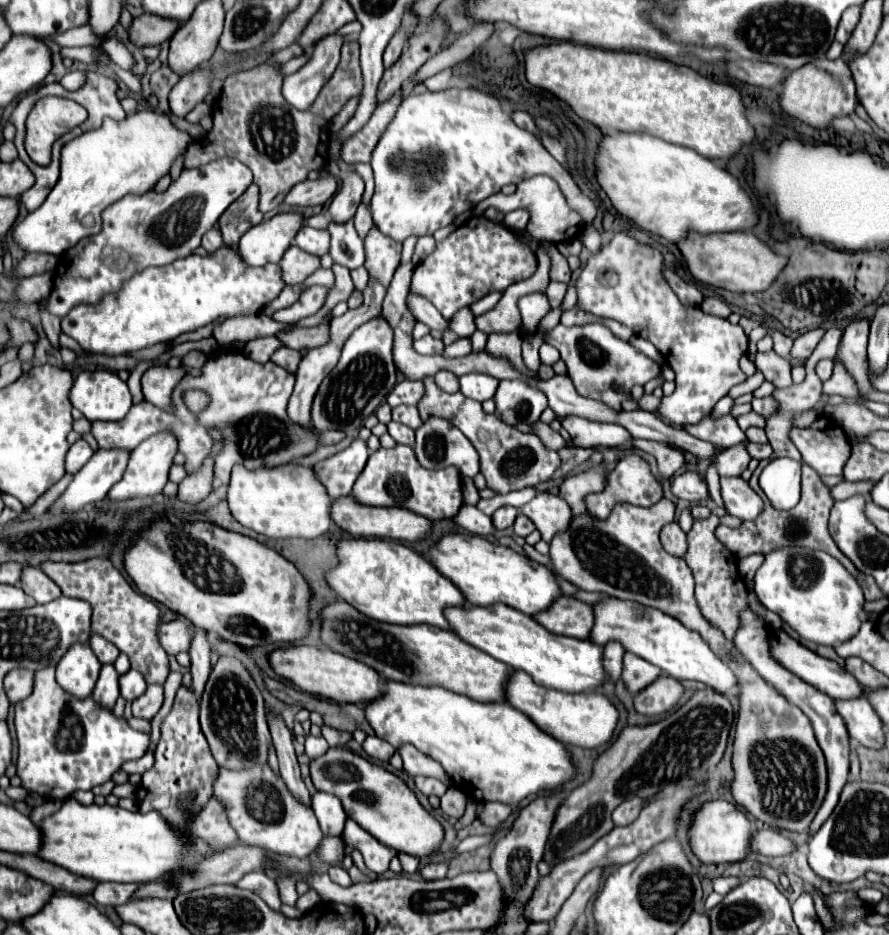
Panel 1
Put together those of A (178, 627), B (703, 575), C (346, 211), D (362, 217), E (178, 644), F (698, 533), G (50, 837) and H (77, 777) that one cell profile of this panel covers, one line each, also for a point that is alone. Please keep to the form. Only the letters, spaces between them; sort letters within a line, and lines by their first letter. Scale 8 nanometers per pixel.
A E
B F
C
D
G
H

